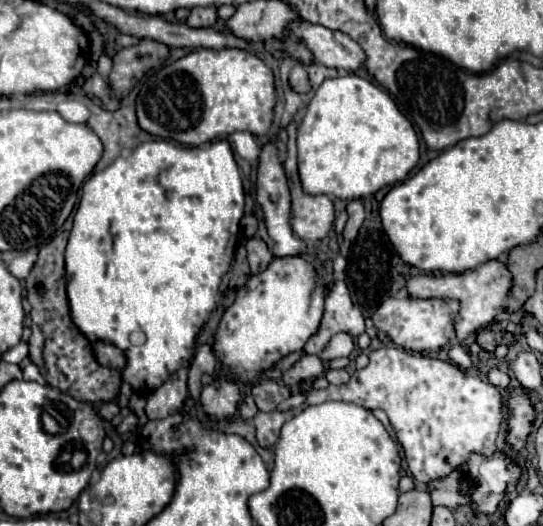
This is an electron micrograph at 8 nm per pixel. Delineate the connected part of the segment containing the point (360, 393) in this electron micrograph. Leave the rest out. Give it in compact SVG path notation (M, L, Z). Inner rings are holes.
M393 345L375 349L369 355L369 365L355 371L349 383L311 389L305 407L323 401L347 401L365 409L383 409L405 451L413 479L421 483L445 477L451 469L465 463L471 451L491 455L505 421L503 395L495 385L461 371L453 363L407 353Z

